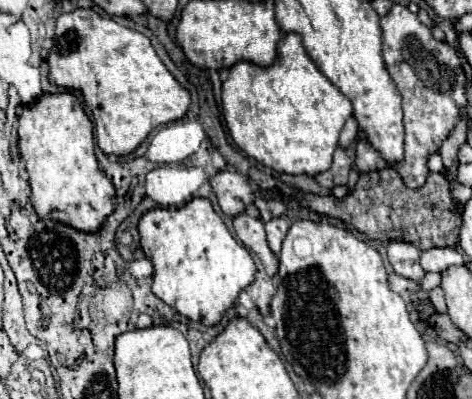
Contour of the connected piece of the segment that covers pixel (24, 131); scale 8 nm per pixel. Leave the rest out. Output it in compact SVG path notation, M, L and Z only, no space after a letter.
M73 92L43 94L37 102L23 106L17 120L19 120L19 150L21 150L25 168L29 172L31 202L37 214L41 218L65 222L77 230L97 232L105 216L109 216L115 210L113 208L115 188L107 180L107 176L101 174L99 170L99 164L95 158L95 144L93 144L93 124L85 114L79 98Z

